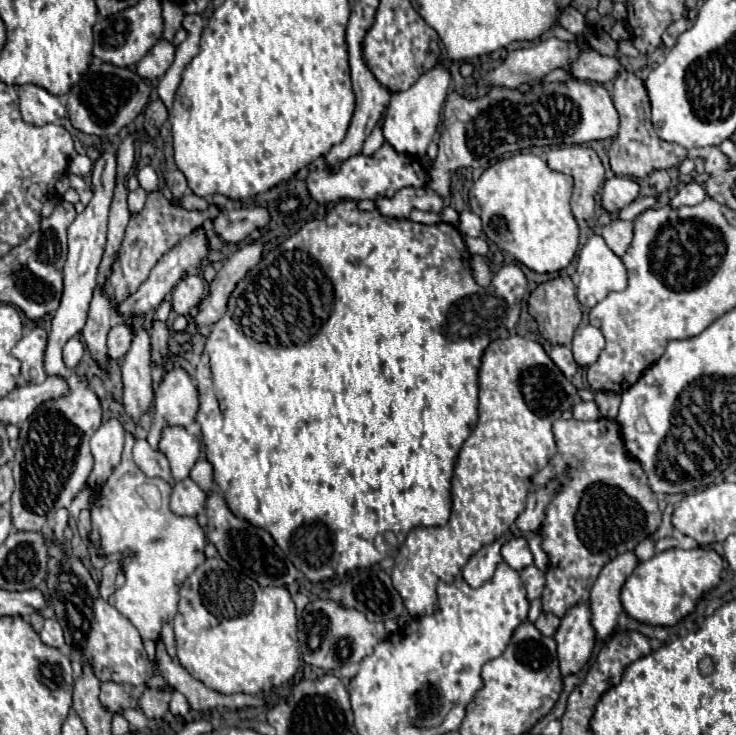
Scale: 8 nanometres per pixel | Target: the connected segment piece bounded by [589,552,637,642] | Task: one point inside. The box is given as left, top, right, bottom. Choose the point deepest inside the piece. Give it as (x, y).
(605, 605)

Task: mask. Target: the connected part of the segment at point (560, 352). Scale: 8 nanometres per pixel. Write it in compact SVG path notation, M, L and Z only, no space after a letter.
M553 346L551 352L549 352L549 356L551 356L551 360L557 364L557 368L567 378L571 378L577 372L577 364L573 360L573 354L571 354L571 348L569 346Z

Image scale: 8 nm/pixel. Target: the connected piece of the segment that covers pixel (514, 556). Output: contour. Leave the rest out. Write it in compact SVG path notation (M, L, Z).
M523 536L507 540L501 546L501 556L515 570L523 570L523 568L527 568L527 566L533 564L533 554L529 550L529 542Z

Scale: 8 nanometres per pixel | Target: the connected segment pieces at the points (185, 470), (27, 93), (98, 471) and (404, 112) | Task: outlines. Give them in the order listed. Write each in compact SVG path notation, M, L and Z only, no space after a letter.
M169 426L163 430L159 450L167 456L171 464L173 478L185 480L201 454L201 442L181 426Z
M35 84L19 86L19 100L21 100L21 116L31 126L59 122L67 112L57 96L49 94L45 88Z
M117 418L105 420L91 436L89 444L95 456L95 466L87 480L91 488L97 488L99 484L103 484L109 478L111 468L119 464L121 452L123 452L123 436L125 436L125 430Z
M435 66L433 70L425 72L409 90L391 94L389 108L383 116L383 138L385 142L395 148L399 154L421 158L427 152L427 146L437 130L439 112L445 102L449 90L449 70L445 66Z

